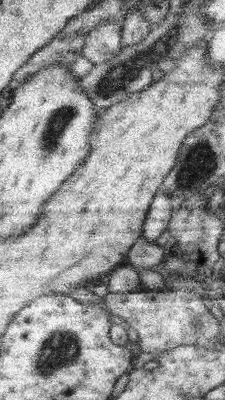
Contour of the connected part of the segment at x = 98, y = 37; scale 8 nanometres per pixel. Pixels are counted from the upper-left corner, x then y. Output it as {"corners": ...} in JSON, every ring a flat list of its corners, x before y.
{"corners":[[109,21,101,23,90,34,86,42,85,55,95,64,106,63,116,59,125,49,122,23]]}

